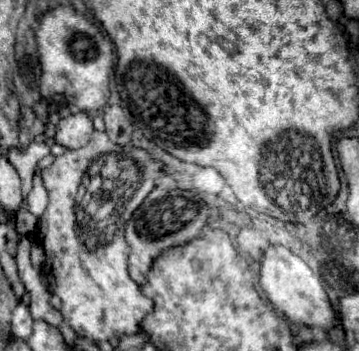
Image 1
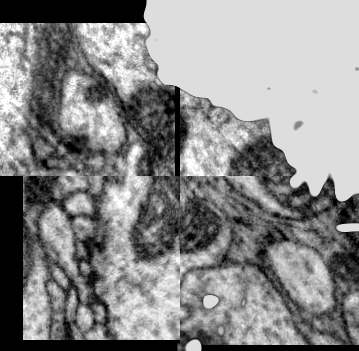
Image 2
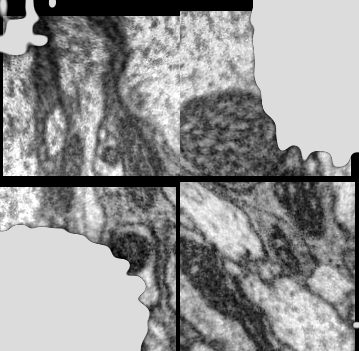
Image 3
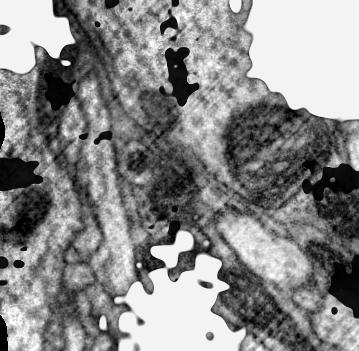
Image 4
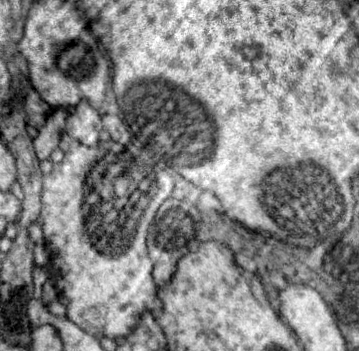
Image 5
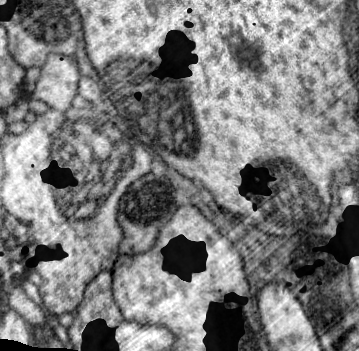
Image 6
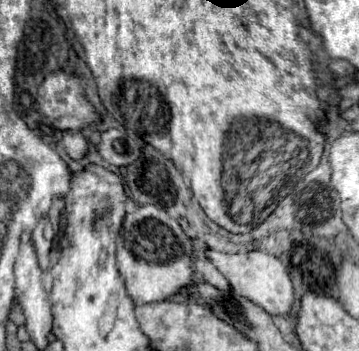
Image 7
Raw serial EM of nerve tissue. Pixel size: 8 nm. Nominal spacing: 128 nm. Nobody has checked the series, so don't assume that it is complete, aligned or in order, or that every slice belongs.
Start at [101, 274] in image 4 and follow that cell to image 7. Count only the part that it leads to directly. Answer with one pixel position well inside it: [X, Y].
[76, 143]

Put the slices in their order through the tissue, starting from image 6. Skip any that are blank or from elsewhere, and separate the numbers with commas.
6, 5, 1, 2, 7, 4, 3

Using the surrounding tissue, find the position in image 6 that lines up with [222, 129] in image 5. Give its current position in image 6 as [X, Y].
[192, 104]

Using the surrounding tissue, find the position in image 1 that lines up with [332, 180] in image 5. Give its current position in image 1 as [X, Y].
[325, 164]

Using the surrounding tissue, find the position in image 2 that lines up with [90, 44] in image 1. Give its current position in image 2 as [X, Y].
[98, 85]

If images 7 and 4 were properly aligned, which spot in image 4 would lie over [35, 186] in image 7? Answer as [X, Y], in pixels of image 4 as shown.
[55, 204]

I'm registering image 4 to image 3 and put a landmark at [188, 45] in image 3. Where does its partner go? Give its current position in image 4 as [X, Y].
[194, 46]

